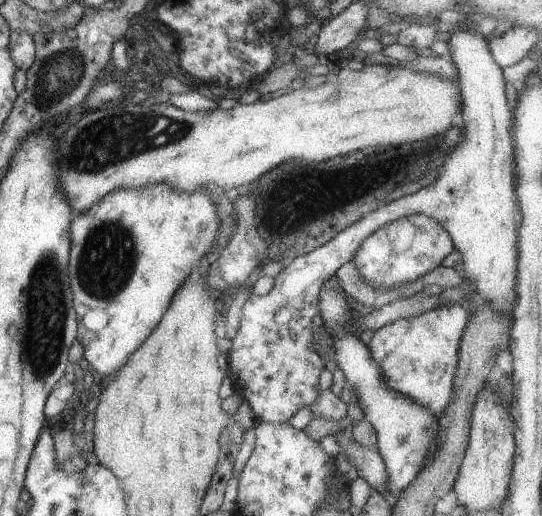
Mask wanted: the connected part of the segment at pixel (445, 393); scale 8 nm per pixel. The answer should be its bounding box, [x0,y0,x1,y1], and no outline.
[369,301,468,420]

